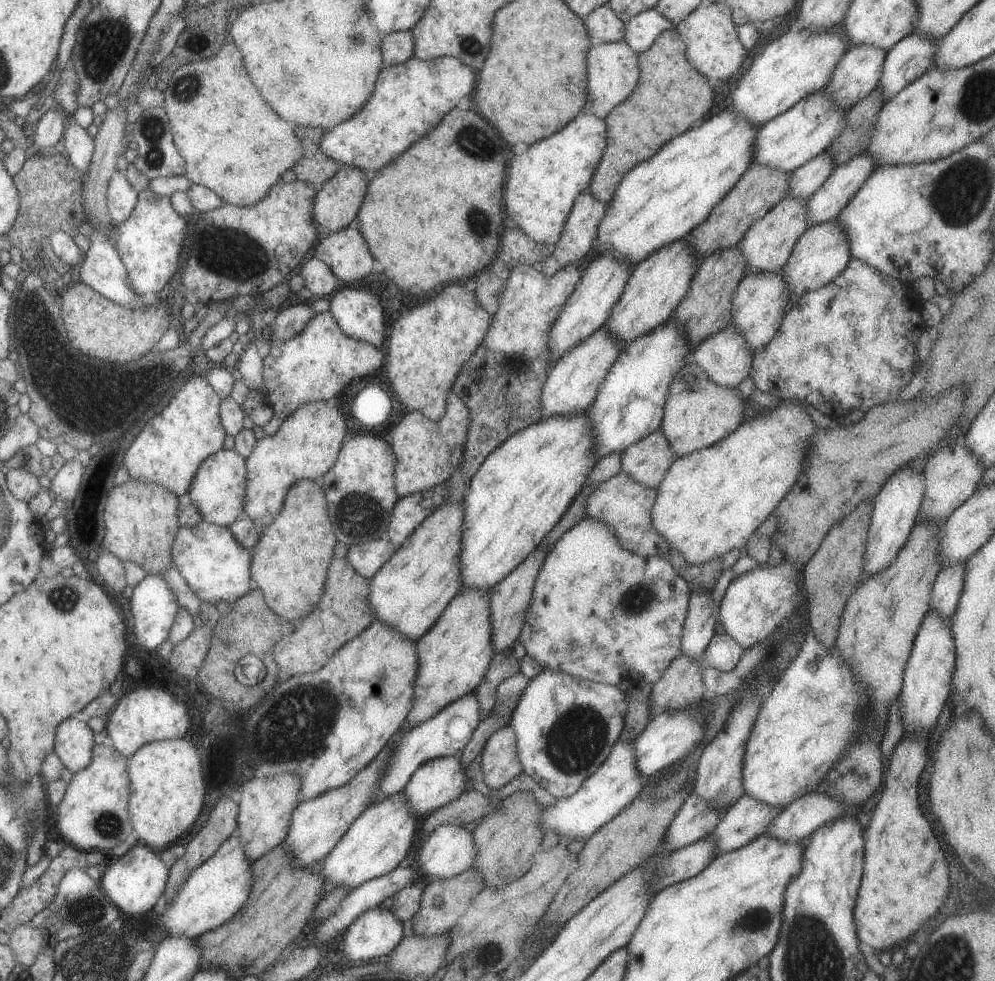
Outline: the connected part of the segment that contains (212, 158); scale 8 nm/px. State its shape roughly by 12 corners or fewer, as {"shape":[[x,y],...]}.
{"shape":[[238,45],[164,81],[193,184],[261,201],[303,157]]}

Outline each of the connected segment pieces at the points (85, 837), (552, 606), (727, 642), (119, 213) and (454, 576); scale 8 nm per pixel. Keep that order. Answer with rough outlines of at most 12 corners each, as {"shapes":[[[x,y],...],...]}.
{"shapes":[[[109,742],[58,805],[64,843],[133,844],[127,758]],[[587,516],[519,637],[544,669],[653,685],[691,586]],[[715,633],[701,662],[731,671],[744,649],[730,635]],[[120,170],[107,187],[107,207],[116,225],[137,205],[138,195]],[[465,502],[370,579],[376,619],[418,640],[463,589]]]}

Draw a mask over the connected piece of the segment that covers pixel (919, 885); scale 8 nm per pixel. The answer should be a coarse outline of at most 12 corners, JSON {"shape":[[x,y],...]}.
{"shape":[[928,734],[898,741],[863,832],[854,918],[876,950],[944,906],[948,864],[918,804]]}

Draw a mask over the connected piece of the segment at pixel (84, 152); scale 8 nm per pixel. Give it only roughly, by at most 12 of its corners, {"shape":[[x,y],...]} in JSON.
{"shape":[[74,119],[64,131],[65,154],[83,178],[95,138]]}

